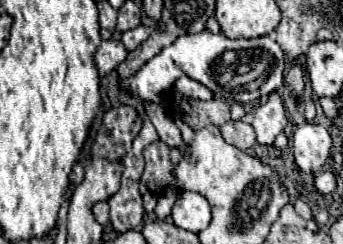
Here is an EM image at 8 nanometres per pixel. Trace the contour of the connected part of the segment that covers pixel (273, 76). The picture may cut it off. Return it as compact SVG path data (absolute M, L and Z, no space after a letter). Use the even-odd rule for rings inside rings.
M202 30L198 34L184 34L176 38L170 46L166 46L162 52L158 52L150 62L140 68L134 76L128 80L122 80L120 86L128 90L132 96L148 102L148 100L160 100L160 96L182 76L190 76L192 80L198 80L206 88L210 88L216 96L222 96L232 102L248 104L252 100L258 100L262 96L268 96L282 88L284 80L284 52L280 44L270 36L258 36L258 38L238 38L230 40L222 32L212 34L210 30ZM226 50L236 52L234 64L224 64L222 54Z

